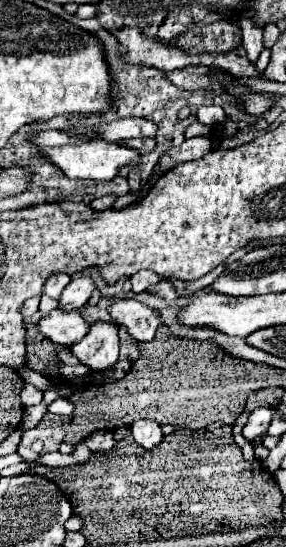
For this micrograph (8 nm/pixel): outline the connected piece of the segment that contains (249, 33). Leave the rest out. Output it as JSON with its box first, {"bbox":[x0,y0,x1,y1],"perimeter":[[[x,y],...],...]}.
{"bbox":[235,18,263,64],"perimeter":[[[235,18],[235,24],[241,26],[241,30],[243,30],[243,46],[247,50],[247,58],[249,58],[251,64],[255,64],[261,50],[263,50],[263,30],[253,28],[253,24],[249,24],[249,18]]]}

